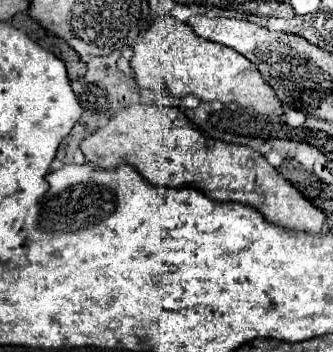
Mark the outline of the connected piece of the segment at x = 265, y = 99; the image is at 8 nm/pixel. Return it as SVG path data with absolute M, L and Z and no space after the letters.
M161 16L152 22L143 40L133 46L131 66L139 88L157 90L171 96L195 96L201 102L219 100L225 105L235 102L268 118L278 118L283 114L281 102L263 80L257 66L223 44L199 38L187 24L177 22L171 16Z

